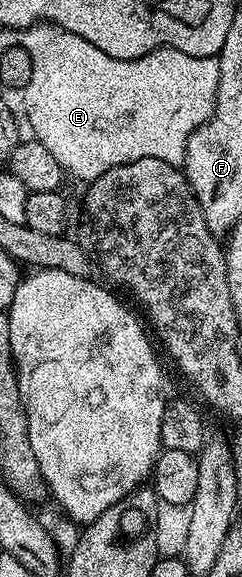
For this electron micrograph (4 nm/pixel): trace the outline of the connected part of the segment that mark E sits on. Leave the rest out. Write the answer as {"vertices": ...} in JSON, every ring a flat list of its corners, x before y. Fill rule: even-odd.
{"vertices":[[41,22,35,26,28,26,19,35,19,45,25,47,32,61,33,70,26,87,28,93,28,126,33,130,35,141,42,143,58,160,58,164,69,175,81,178,84,184,91,184,95,178,110,172,110,168,118,168,122,164,130,164,134,160,157,158,171,166,183,167,184,153,187,150,187,140,214,112,215,93,218,92,219,64,216,58,203,58,202,56,186,56,186,52,178,52,174,48,165,46,159,50,151,50,146,56,134,60,118,60,114,56,106,56,102,48,94,48,90,40,82,40,74,32,53,26,50,22]]}

